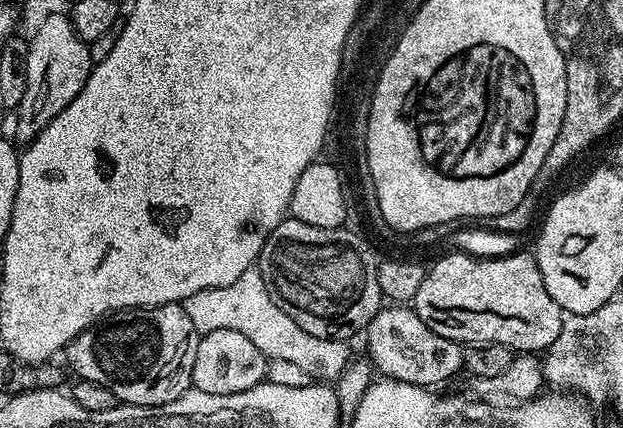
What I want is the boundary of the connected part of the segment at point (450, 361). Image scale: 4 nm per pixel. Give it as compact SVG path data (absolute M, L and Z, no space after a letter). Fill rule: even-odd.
M384 305L373 317L365 332L366 358L380 376L412 383L428 389L451 379L463 371L463 347L452 339L441 337L421 321L421 317L407 305Z

